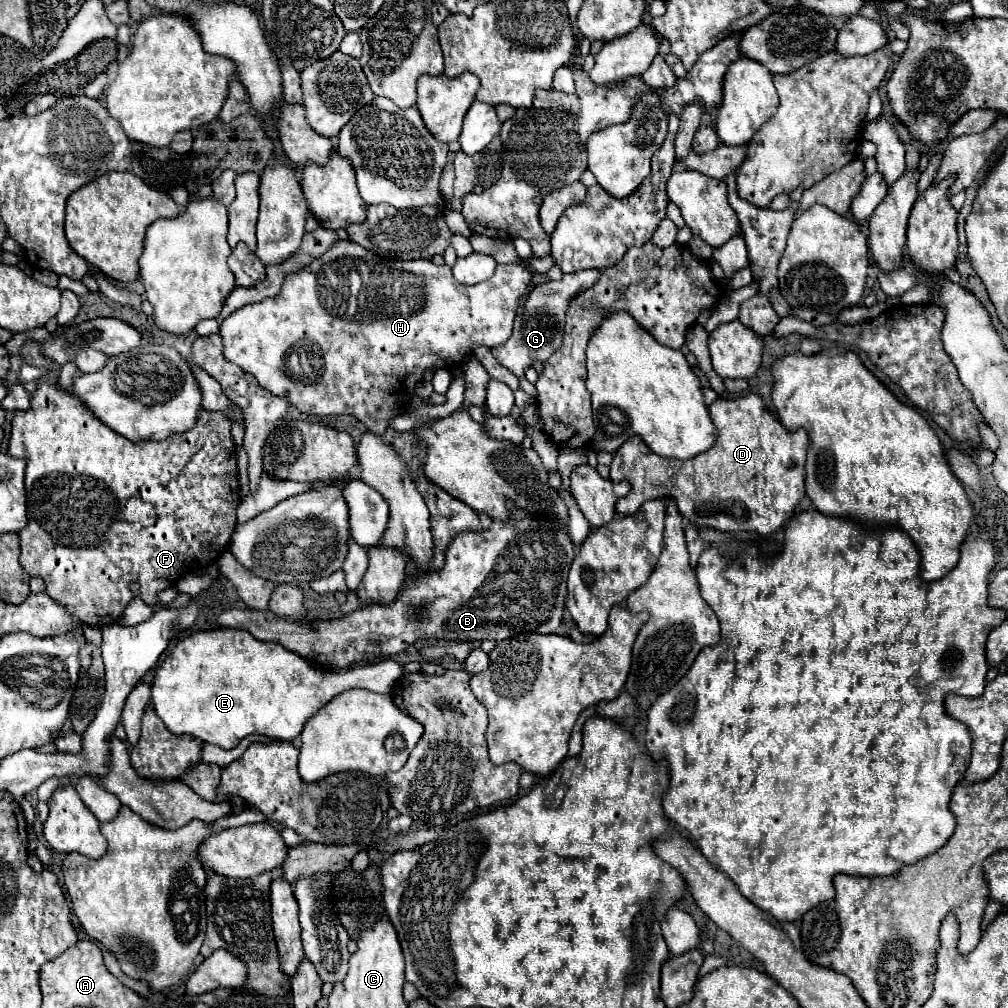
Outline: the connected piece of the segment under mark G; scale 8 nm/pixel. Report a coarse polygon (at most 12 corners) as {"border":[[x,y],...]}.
{"border":[[602,270],[534,286],[494,358],[516,376],[562,344],[568,302]]}

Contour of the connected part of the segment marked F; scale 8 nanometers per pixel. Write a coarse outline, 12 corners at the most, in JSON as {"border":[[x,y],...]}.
{"border":[[40,382],[20,564],[76,620],[214,564],[230,420],[132,442]]}

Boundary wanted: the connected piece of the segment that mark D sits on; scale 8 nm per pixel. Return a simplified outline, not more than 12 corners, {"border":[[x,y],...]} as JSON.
{"border":[[758,394],[718,398],[718,440],[660,458],[638,436],[616,512],[672,498],[696,528],[768,538],[804,498],[808,434]]}

